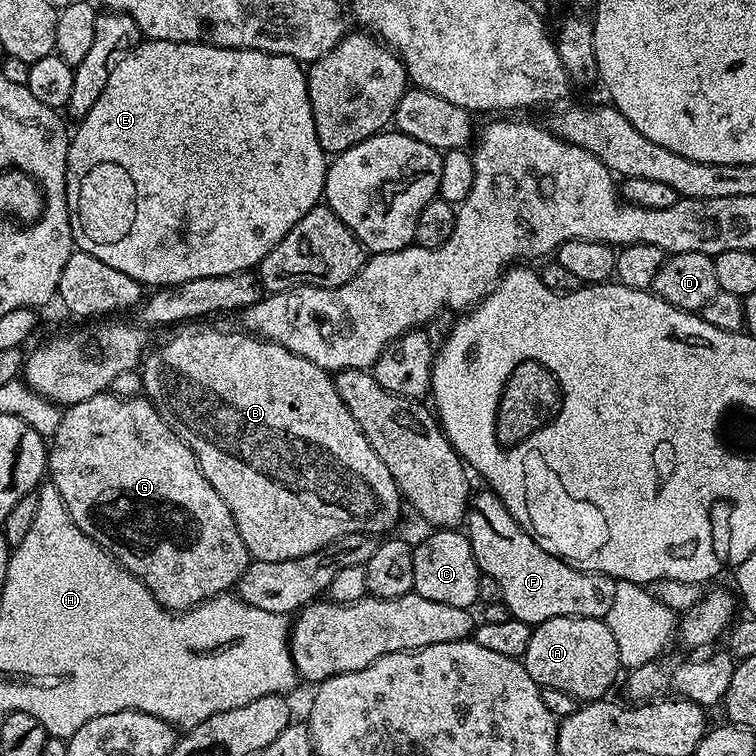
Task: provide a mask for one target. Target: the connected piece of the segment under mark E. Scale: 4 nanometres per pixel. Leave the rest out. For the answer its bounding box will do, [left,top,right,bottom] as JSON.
[66,39,326,286]

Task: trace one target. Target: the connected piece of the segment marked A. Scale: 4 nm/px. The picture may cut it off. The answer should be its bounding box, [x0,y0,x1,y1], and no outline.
[522,616,622,702]

